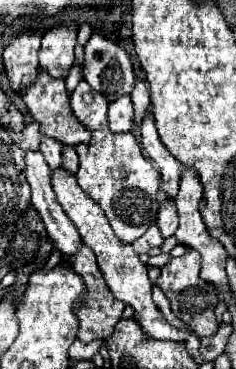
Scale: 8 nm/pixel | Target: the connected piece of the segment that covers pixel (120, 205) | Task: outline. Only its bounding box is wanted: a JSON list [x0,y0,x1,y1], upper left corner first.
[71,80,159,242]

